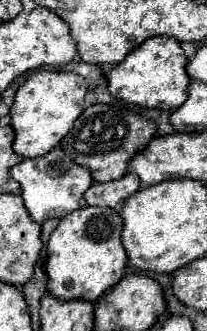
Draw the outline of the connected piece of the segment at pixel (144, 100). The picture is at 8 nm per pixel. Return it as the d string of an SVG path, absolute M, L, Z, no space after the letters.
M155 36L139 44L137 50L129 52L129 56L109 72L107 88L119 100L135 106L175 110L187 100L187 88L191 82L191 78L185 72L185 64L187 56L175 38Z

